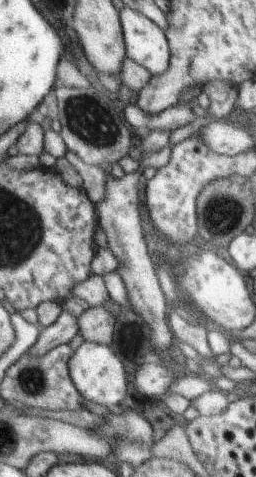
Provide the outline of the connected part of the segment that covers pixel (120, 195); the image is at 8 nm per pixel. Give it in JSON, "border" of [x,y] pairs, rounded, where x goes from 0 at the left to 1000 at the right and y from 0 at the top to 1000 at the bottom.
{"border":[[[402,344],[398,350],[414,350],[414,413],[406,421],[383,421],[371,428],[371,451],[379,474],[398,476],[414,486],[422,497],[422,520],[438,524],[445,537],[469,547],[465,560],[453,564],[449,572],[469,577],[469,589],[492,597],[492,610],[500,610],[500,631],[516,635],[516,652],[539,658],[578,681],[586,681],[590,694],[590,717],[586,721],[602,727],[594,736],[621,740],[621,734],[652,732],[672,723],[672,696],[660,688],[660,677],[652,673],[656,646],[641,625],[641,614],[617,595],[617,581],[605,570],[605,556],[594,553],[594,543],[578,535],[578,518],[570,516],[570,505],[563,503],[563,488],[555,472],[547,468],[547,447],[539,438],[539,386],[547,379],[547,369],[555,363],[516,363],[492,365],[484,371],[445,371],[434,358],[434,348],[422,344]]]}

